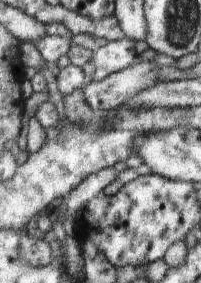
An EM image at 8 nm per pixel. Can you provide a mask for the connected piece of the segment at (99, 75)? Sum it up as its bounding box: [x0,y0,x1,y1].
[94,37,140,81]

